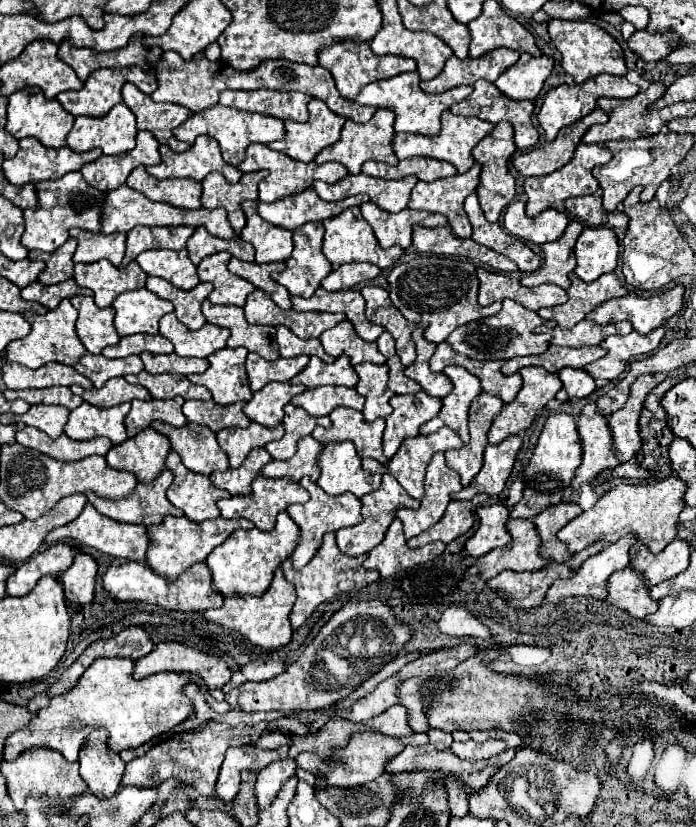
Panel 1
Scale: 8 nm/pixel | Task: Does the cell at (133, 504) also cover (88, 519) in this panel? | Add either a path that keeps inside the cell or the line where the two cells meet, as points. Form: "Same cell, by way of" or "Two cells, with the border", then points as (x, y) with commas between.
Two cells, with the border (88, 503), (91, 503), (103, 516), (112, 518), (117, 522), (126, 522), (134, 525), (144, 524), (146, 527), (148, 527)

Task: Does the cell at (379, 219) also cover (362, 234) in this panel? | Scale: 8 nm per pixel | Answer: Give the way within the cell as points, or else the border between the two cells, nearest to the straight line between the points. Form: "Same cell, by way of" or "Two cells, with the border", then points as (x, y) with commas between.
Two cells, with the border (360, 206), (363, 218), (370, 224), (378, 243), (383, 248), (397, 245), (404, 249)

